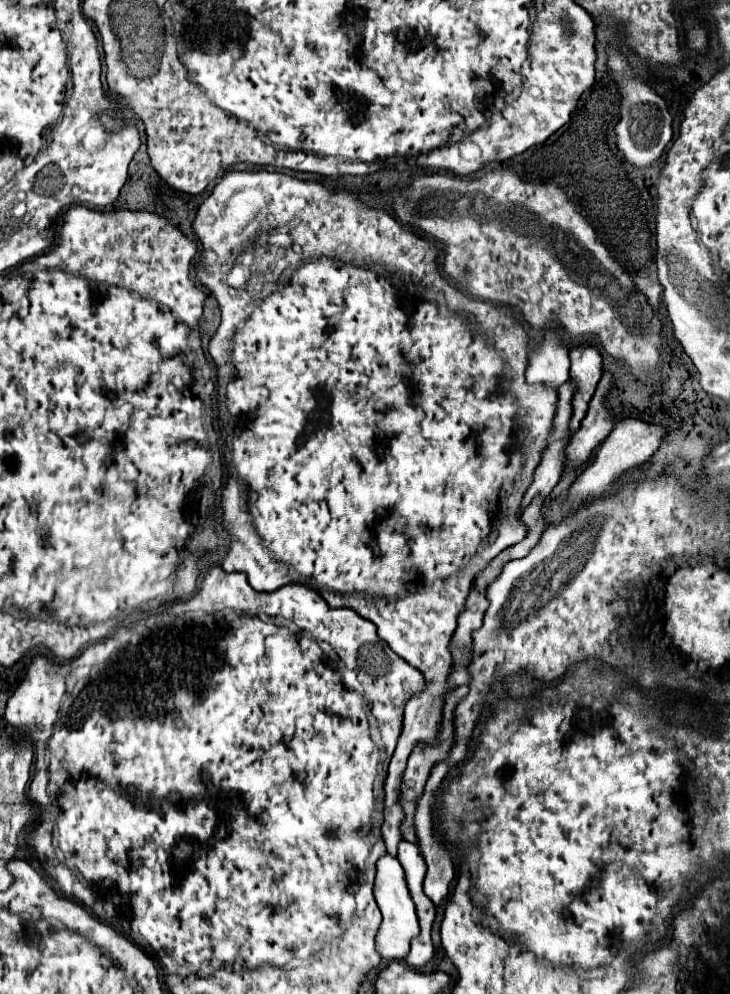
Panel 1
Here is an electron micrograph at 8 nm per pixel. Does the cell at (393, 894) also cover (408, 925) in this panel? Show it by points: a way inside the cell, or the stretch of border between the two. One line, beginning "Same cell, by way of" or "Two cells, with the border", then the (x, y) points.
Same cell, by way of (397, 912)

